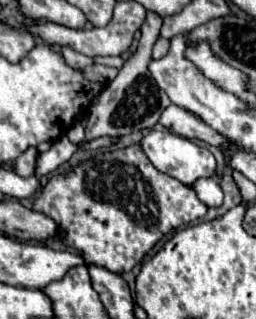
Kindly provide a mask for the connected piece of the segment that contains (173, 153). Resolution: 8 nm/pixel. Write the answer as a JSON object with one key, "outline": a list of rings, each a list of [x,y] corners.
{"outline":[[[150,130],[142,140],[140,146],[144,150],[144,154],[150,158],[150,162],[164,174],[180,180],[182,184],[190,186],[194,180],[198,178],[206,178],[212,176],[216,170],[216,158],[208,148],[202,148],[198,144],[194,144],[188,138],[176,136],[174,132],[162,132],[162,130]]]}

